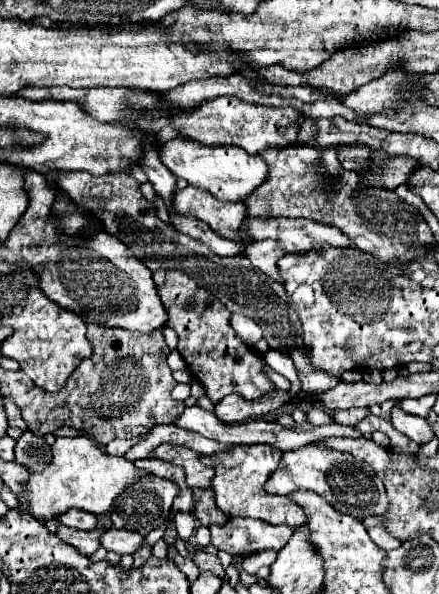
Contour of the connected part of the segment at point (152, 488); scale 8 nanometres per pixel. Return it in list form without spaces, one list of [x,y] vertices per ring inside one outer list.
[[[145,476],[141,484],[133,484],[133,488],[127,488],[125,492],[121,492],[121,496],[117,496],[111,508],[111,522],[115,528],[129,528],[147,536],[153,528],[159,528],[161,524],[167,522],[175,496],[177,496],[177,484],[165,478]]]

